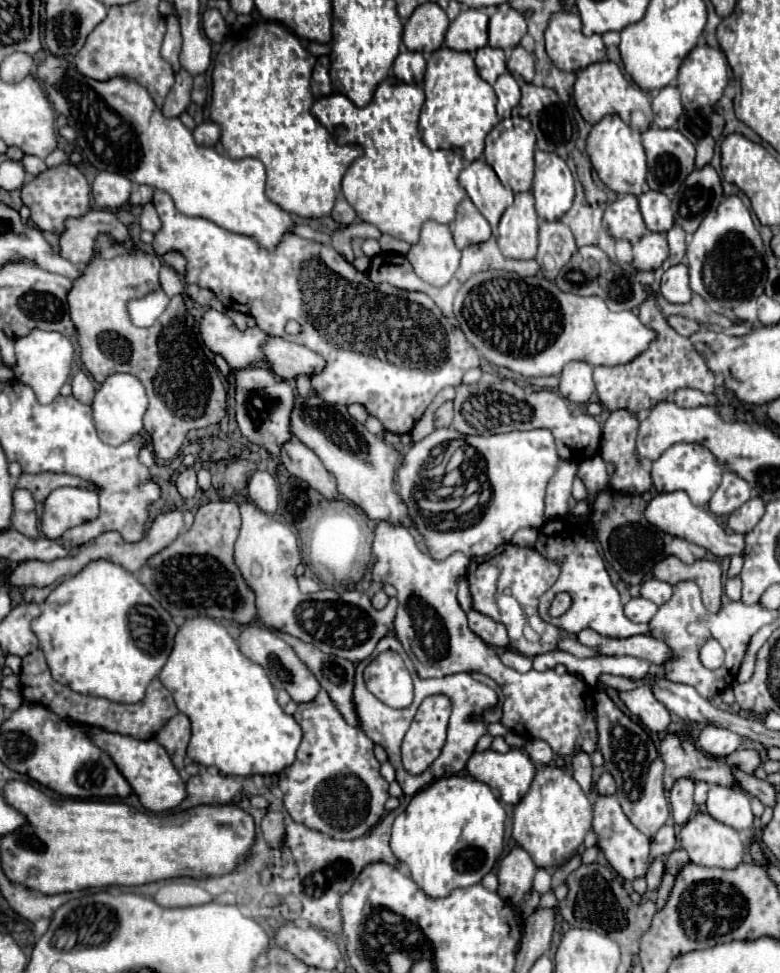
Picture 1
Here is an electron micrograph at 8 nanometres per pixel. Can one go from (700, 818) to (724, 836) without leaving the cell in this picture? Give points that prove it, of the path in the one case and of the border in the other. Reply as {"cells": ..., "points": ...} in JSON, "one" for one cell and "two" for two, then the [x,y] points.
{"cells":"one","points":[[713,825]]}

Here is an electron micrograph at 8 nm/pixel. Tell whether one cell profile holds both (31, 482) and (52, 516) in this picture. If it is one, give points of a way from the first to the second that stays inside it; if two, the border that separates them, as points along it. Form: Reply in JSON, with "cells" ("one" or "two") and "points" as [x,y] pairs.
{"cells":"two","points":[[41,506],[47,500],[47,497],[53,491],[55,491],[55,489],[59,489],[59,487],[76,487],[81,489],[88,489],[98,494]]}

